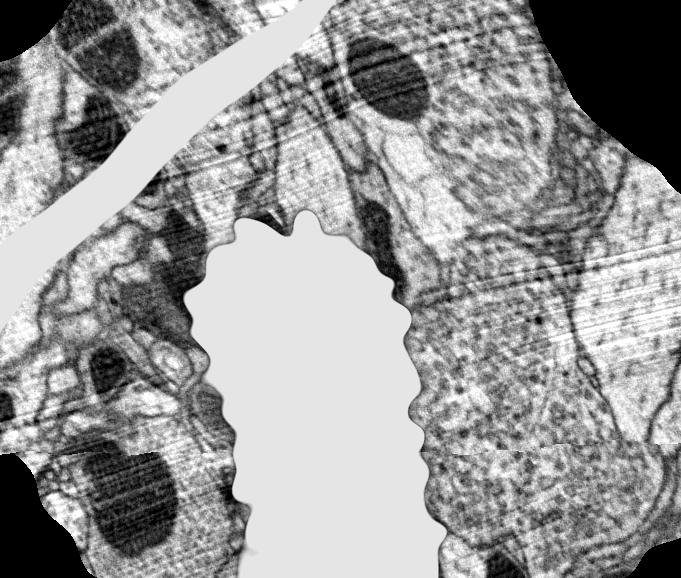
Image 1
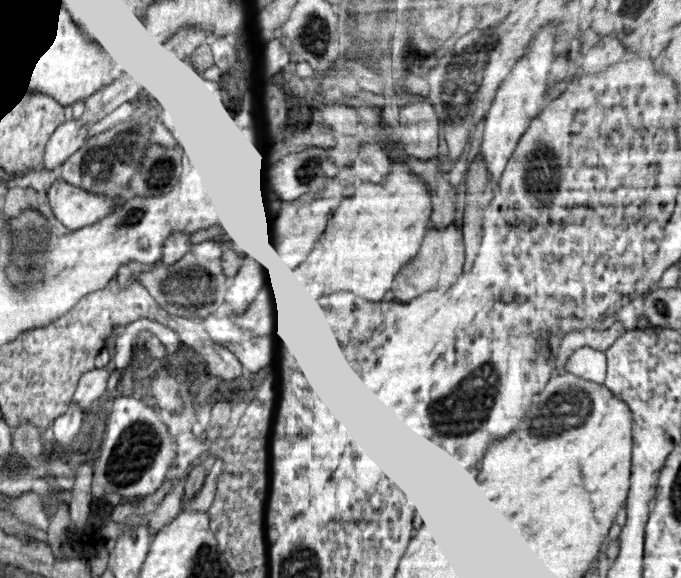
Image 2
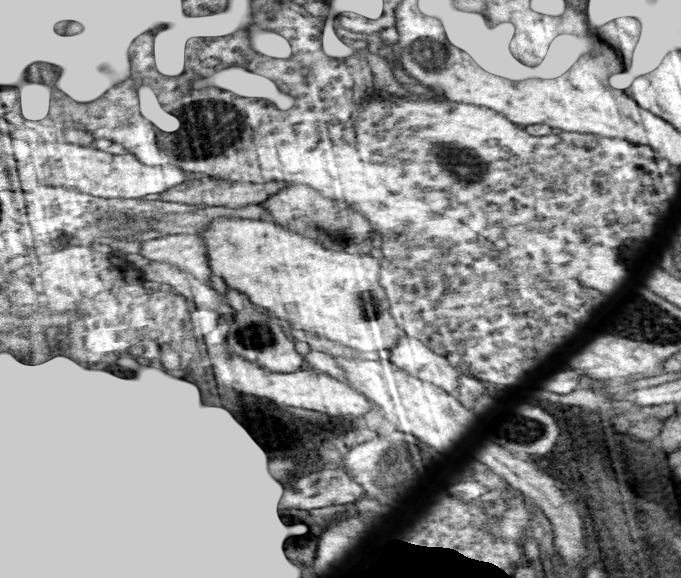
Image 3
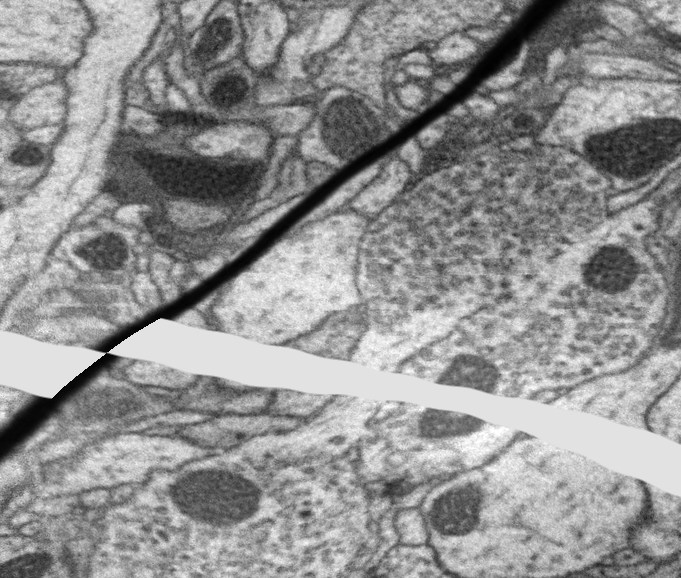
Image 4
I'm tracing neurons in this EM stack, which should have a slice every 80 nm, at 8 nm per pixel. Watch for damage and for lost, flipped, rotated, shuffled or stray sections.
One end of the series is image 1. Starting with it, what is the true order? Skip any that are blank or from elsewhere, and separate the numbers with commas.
1, 3, 4, 2

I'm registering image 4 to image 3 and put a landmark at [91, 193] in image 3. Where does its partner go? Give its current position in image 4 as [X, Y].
[83, 440]

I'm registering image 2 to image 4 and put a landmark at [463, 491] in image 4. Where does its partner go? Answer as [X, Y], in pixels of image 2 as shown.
[549, 414]

